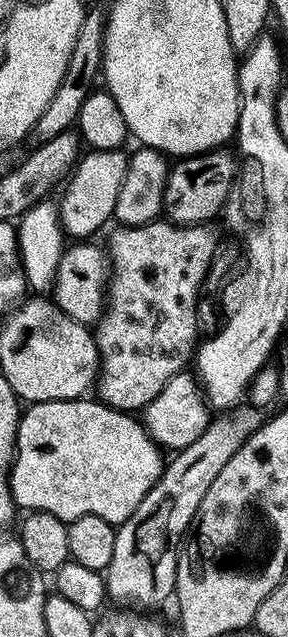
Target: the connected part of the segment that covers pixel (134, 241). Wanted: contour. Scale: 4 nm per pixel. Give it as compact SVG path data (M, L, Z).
M154 221L139 227L119 225L115 227L111 240L105 243L110 267L109 286L105 292L107 300L103 313L93 327L93 336L99 350L98 398L107 406L128 413L142 412L149 401L165 389L165 381L180 374L183 365L192 358L200 338L195 294L215 255L215 235L209 228L207 225L180 225L170 221Z

